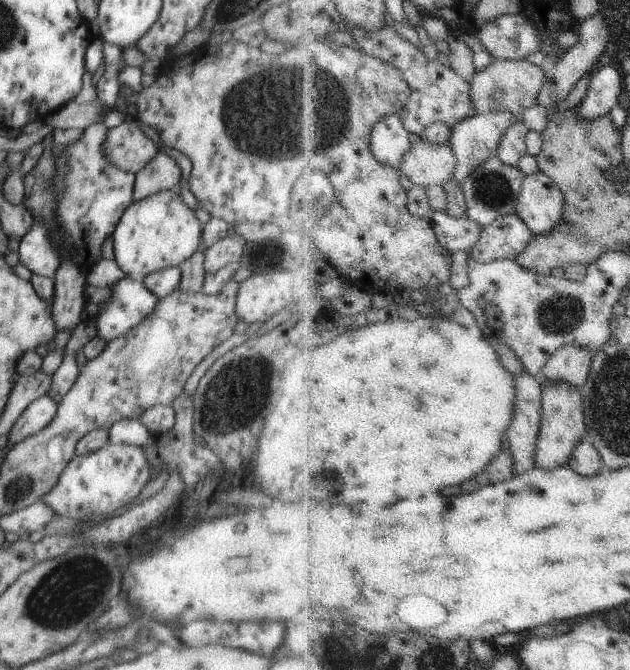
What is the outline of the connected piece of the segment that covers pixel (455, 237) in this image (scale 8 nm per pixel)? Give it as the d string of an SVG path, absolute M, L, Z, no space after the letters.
M447 210L435 212L433 224L438 238L454 253L471 251L480 242L486 228L469 215L454 218Z

